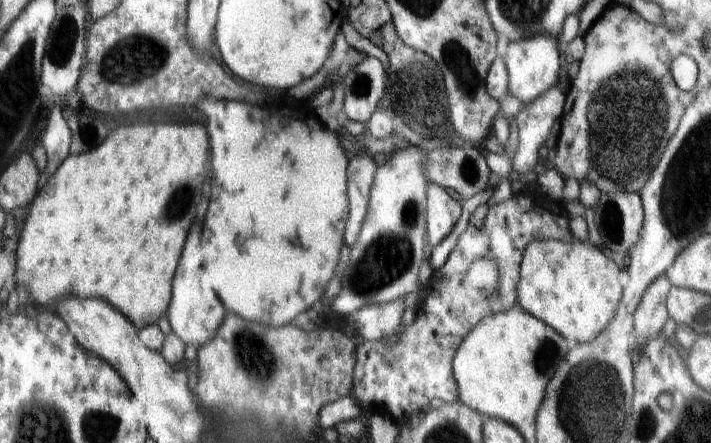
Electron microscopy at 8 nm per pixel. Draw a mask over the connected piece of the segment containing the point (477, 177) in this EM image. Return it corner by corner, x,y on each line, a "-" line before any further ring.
466,141
461,147
438,148
430,153
424,152
427,156
427,177
430,182
442,188
456,190
464,200
488,188
488,176
491,170
485,161
485,151
474,148
469,141

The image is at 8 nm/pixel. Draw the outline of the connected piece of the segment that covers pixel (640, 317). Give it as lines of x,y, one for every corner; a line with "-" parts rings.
666,275
654,279
643,294
635,313
633,314
632,347
640,354
640,347
655,334
661,332
669,319
667,311
667,296
673,287

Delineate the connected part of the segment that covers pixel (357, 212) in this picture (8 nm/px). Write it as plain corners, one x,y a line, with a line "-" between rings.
358,154
350,160
348,166
348,198
350,198
350,214
346,222
344,240
348,248
357,241
364,216
368,212
369,194
379,161
366,154

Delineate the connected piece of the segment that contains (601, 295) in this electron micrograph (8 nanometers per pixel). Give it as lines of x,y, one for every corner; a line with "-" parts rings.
554,239
529,242
519,268
518,307
548,324
568,342
592,342
609,325
621,300
623,289
618,281
620,271
621,268
606,257
604,250
589,240
573,240
568,244

